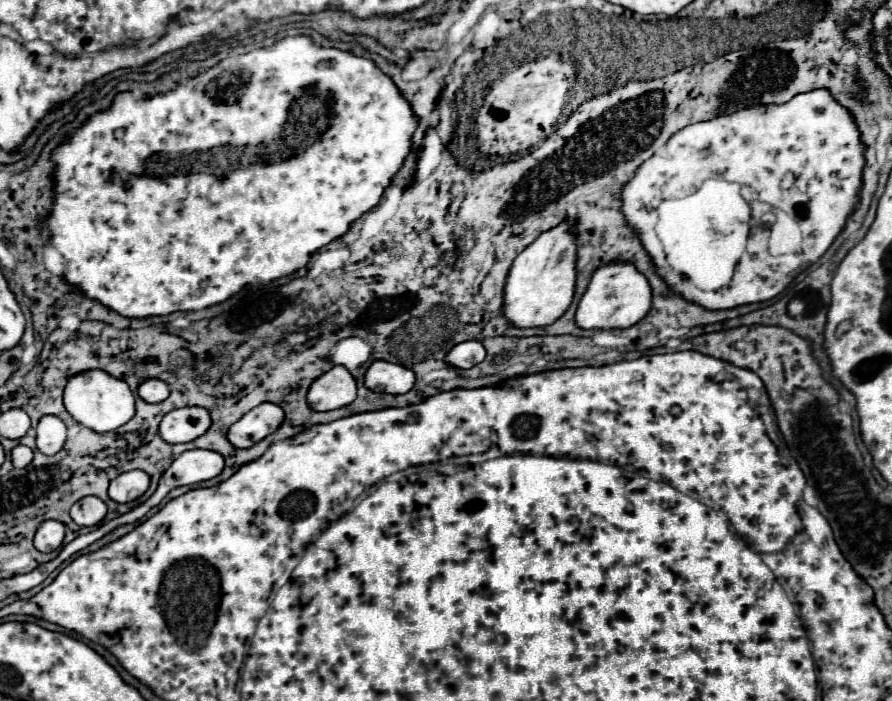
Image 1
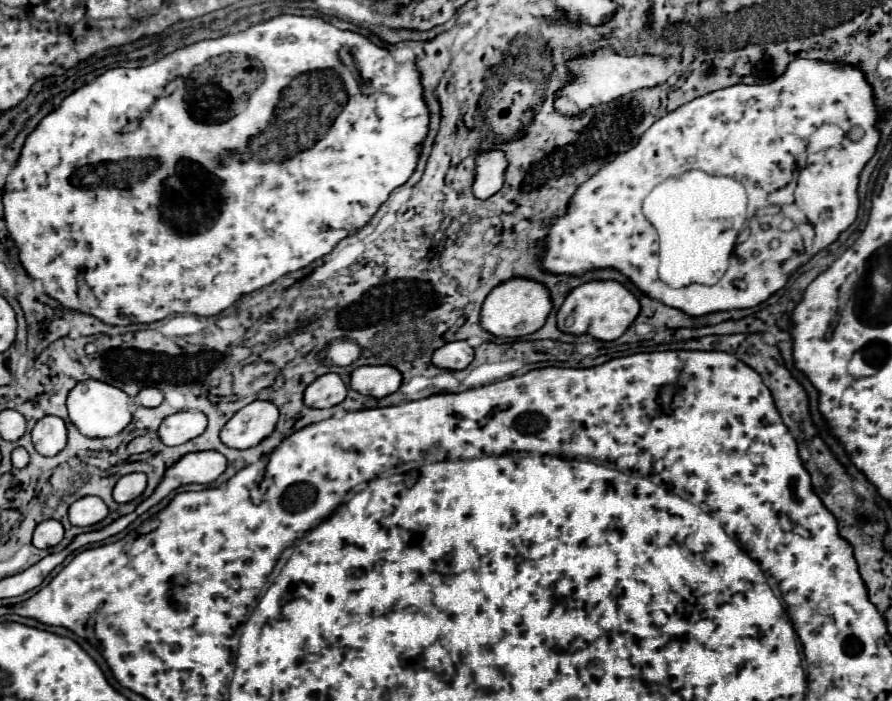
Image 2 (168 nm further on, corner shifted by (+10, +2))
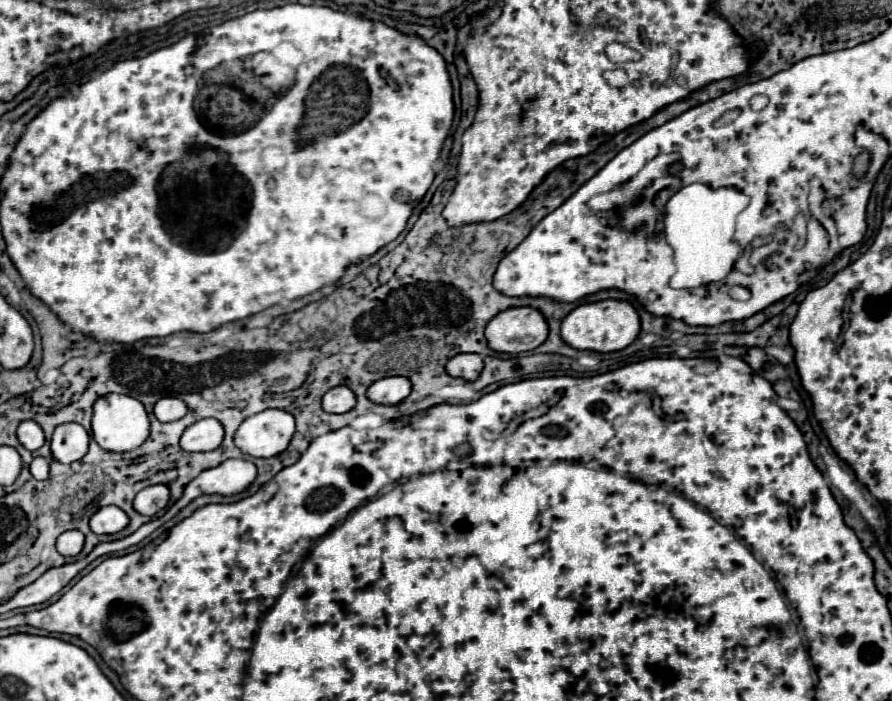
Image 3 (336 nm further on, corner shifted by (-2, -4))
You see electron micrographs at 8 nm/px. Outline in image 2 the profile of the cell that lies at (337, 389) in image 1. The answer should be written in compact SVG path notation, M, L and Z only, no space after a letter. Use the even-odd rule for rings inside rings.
M323 374L311 382L305 390L305 406L309 408L333 408L347 396L347 388L339 374Z

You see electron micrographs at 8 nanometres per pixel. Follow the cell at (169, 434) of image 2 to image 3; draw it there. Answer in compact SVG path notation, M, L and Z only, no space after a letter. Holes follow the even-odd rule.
M205 418L191 424L181 436L181 448L185 452L211 452L223 442L223 426L215 418Z

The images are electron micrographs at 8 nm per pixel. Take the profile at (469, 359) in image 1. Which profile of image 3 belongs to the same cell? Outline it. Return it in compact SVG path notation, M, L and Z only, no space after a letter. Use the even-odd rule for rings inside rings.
M459 354L447 362L447 374L475 382L483 370L483 358L475 354Z

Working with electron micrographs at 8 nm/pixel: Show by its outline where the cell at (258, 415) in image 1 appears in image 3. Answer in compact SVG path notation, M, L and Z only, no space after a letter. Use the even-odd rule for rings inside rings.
M263 410L243 420L235 432L235 444L253 458L281 454L295 434L295 418L285 410Z

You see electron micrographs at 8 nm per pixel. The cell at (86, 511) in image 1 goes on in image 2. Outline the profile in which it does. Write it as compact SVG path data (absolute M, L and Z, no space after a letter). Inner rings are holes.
M95 496L79 498L77 502L73 502L69 506L69 520L75 526L91 526L91 524L97 524L107 514L109 512L107 512L105 502L101 498L95 498Z

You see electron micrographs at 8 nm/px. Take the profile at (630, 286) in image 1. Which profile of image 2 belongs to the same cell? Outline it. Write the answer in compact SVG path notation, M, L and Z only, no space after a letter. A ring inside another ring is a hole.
M591 280L569 292L559 314L557 326L567 334L589 334L597 340L617 340L639 314L639 300L615 280Z

